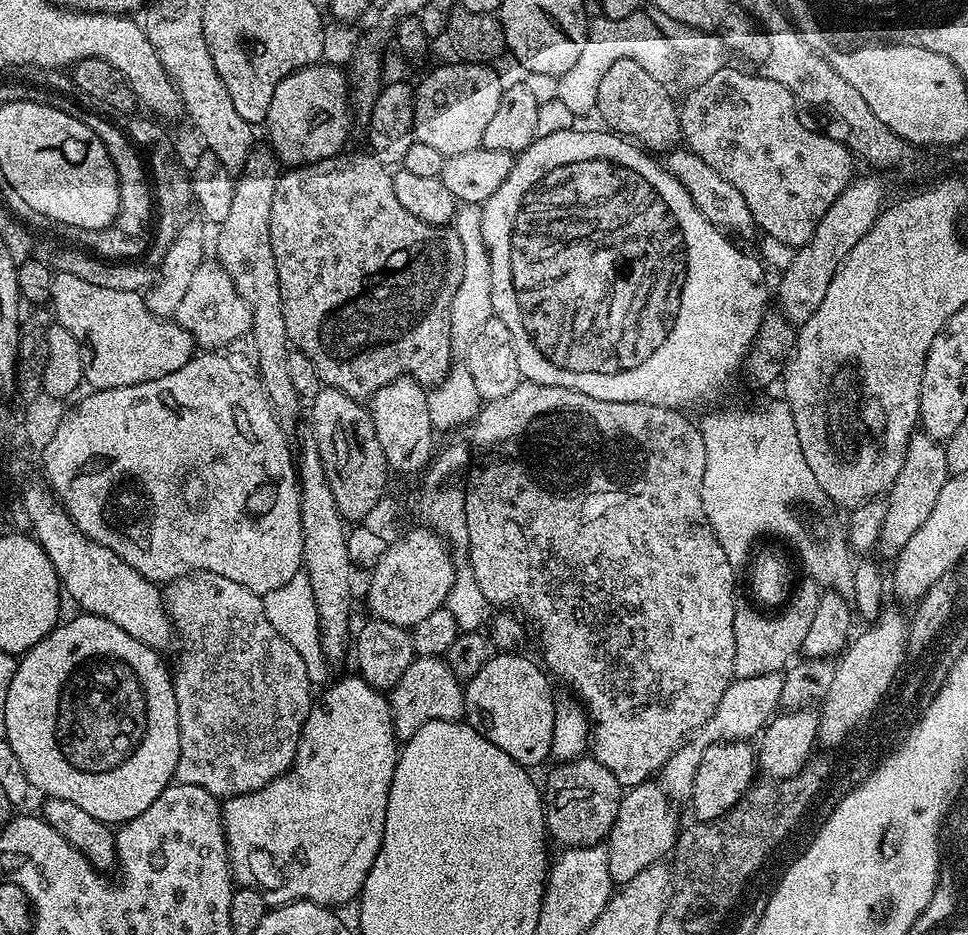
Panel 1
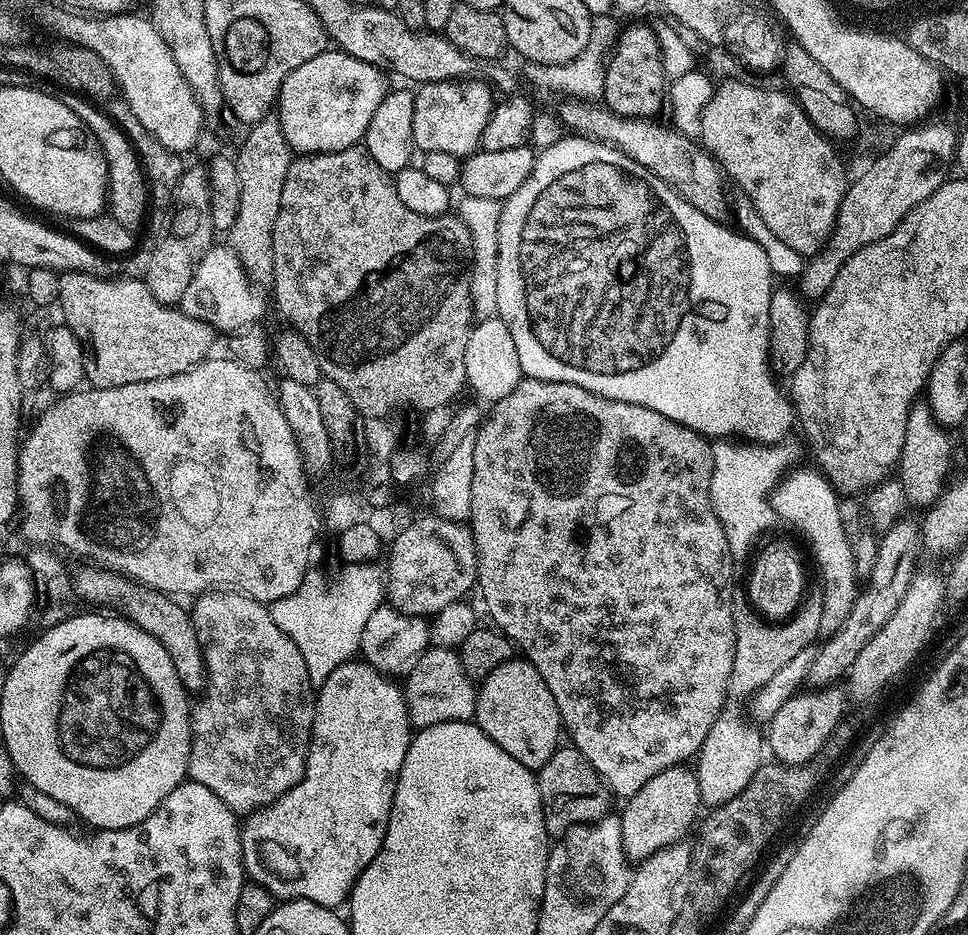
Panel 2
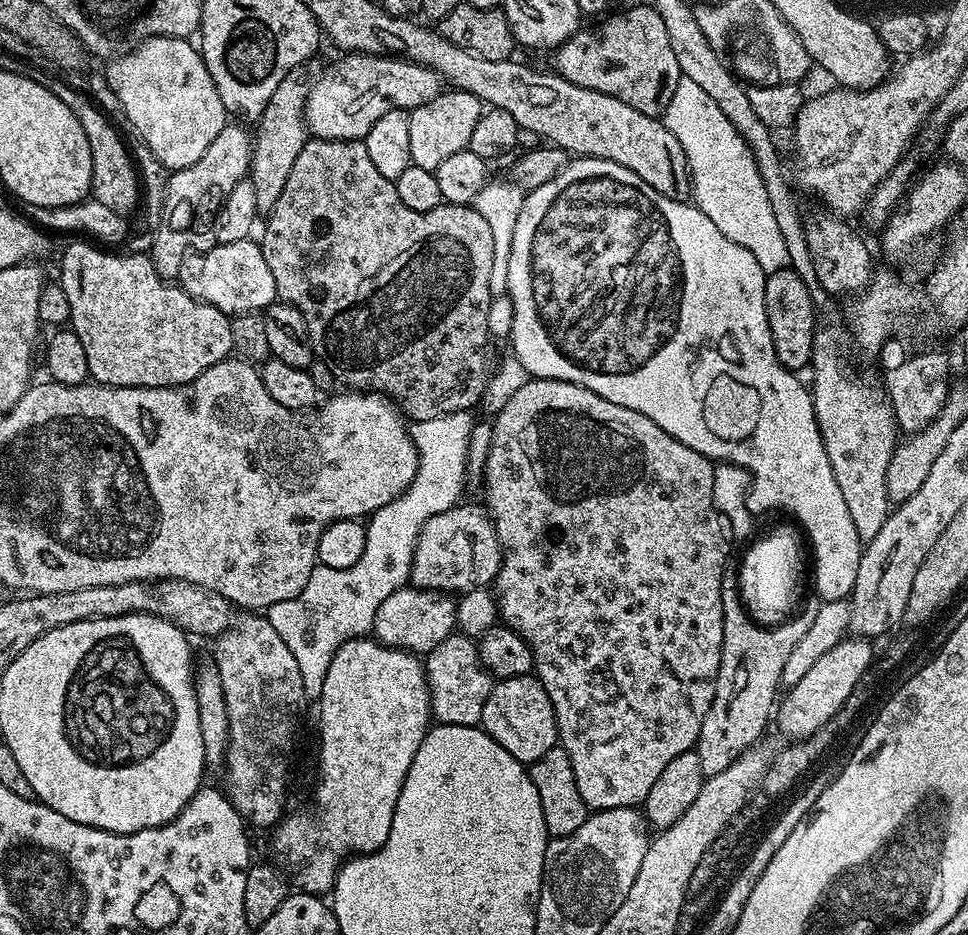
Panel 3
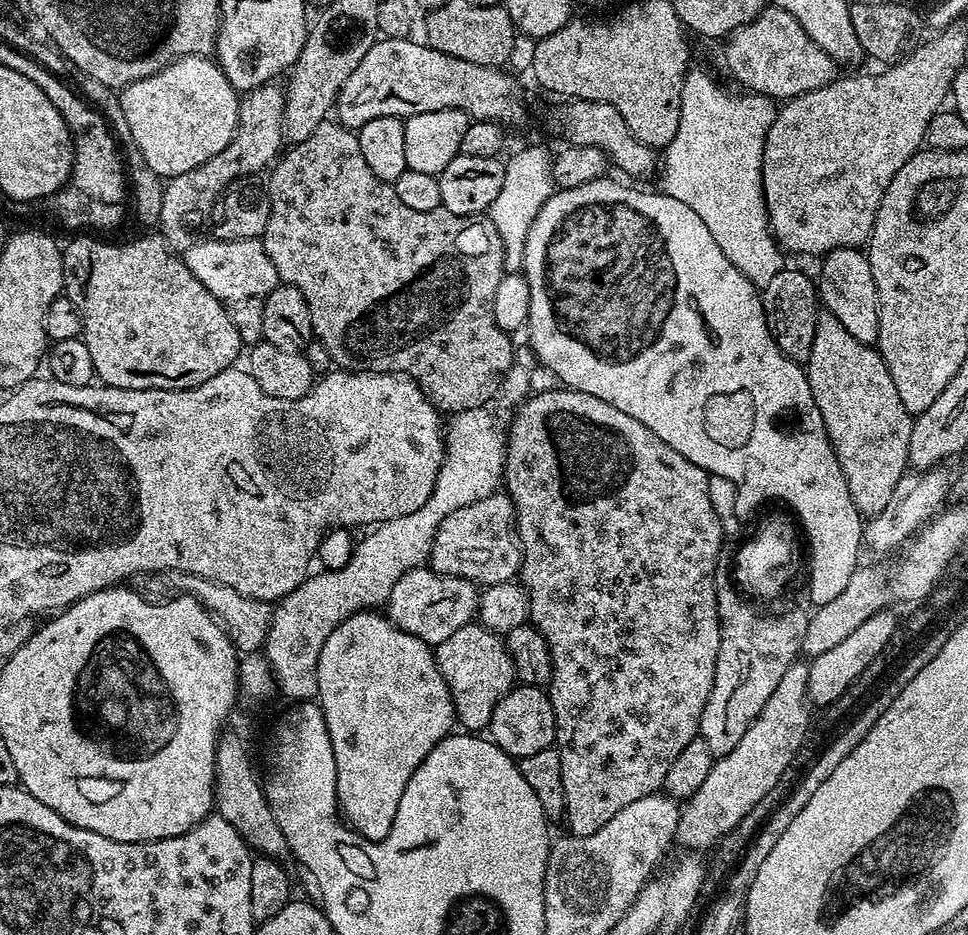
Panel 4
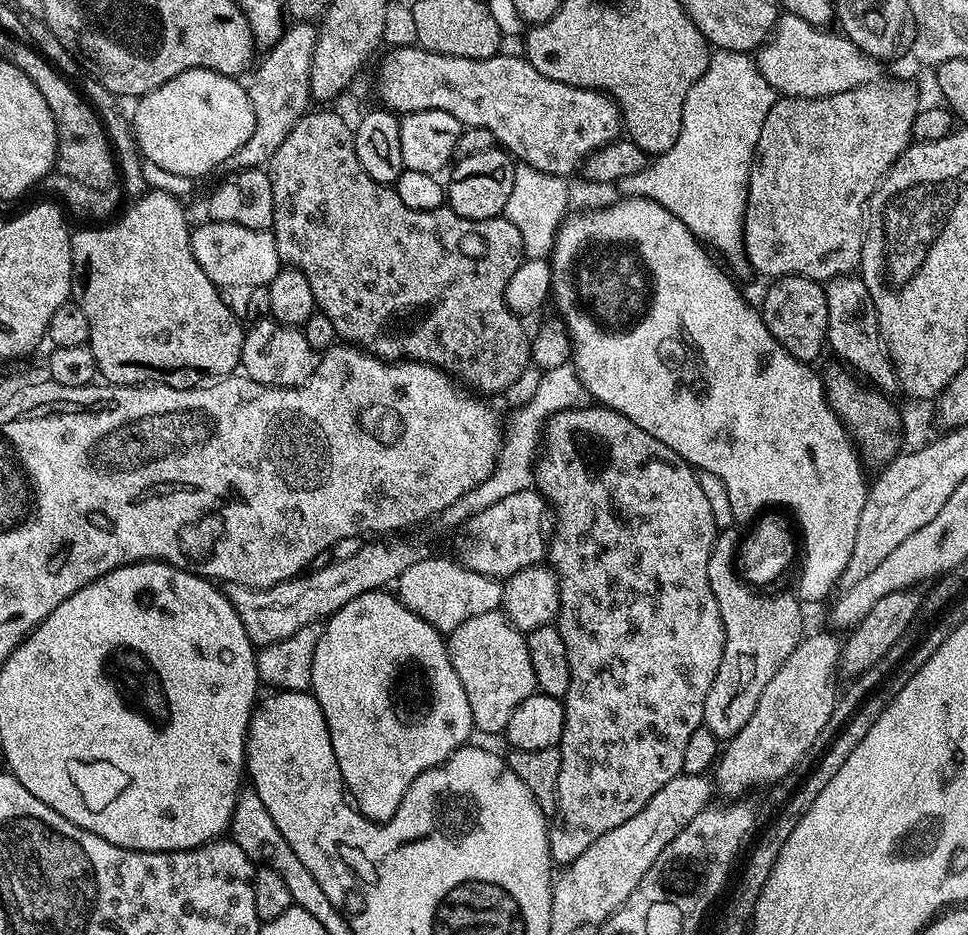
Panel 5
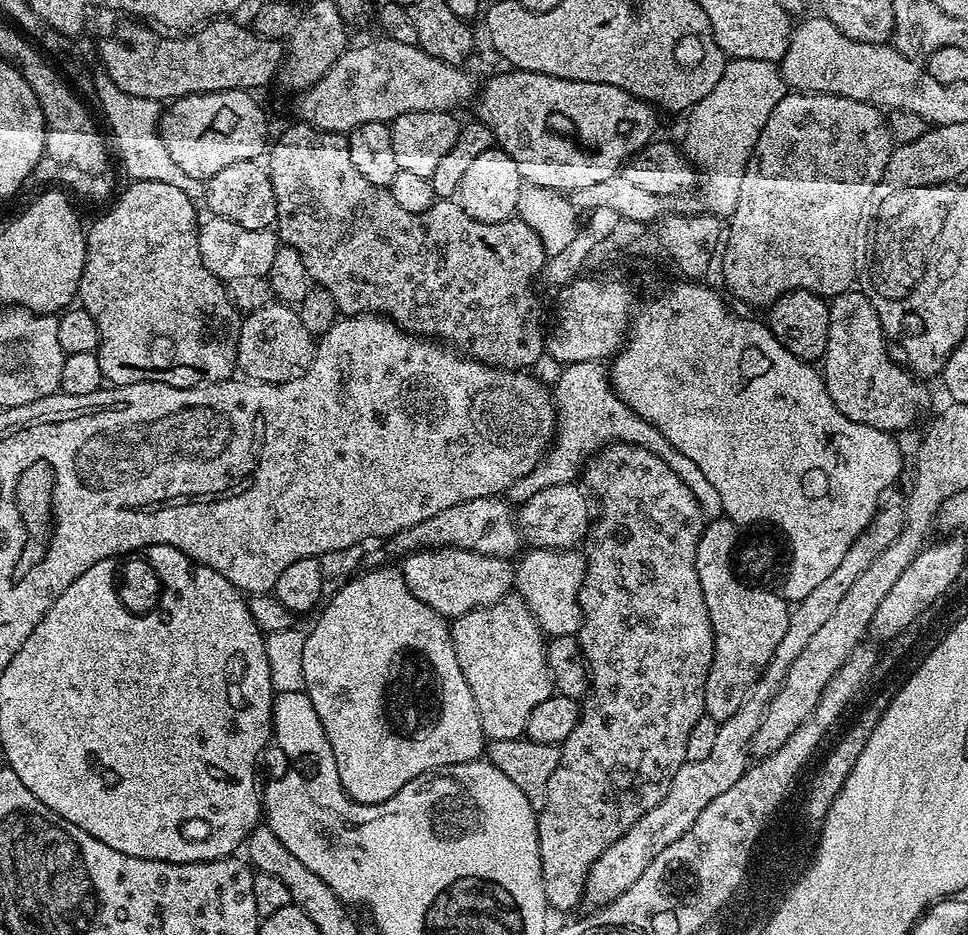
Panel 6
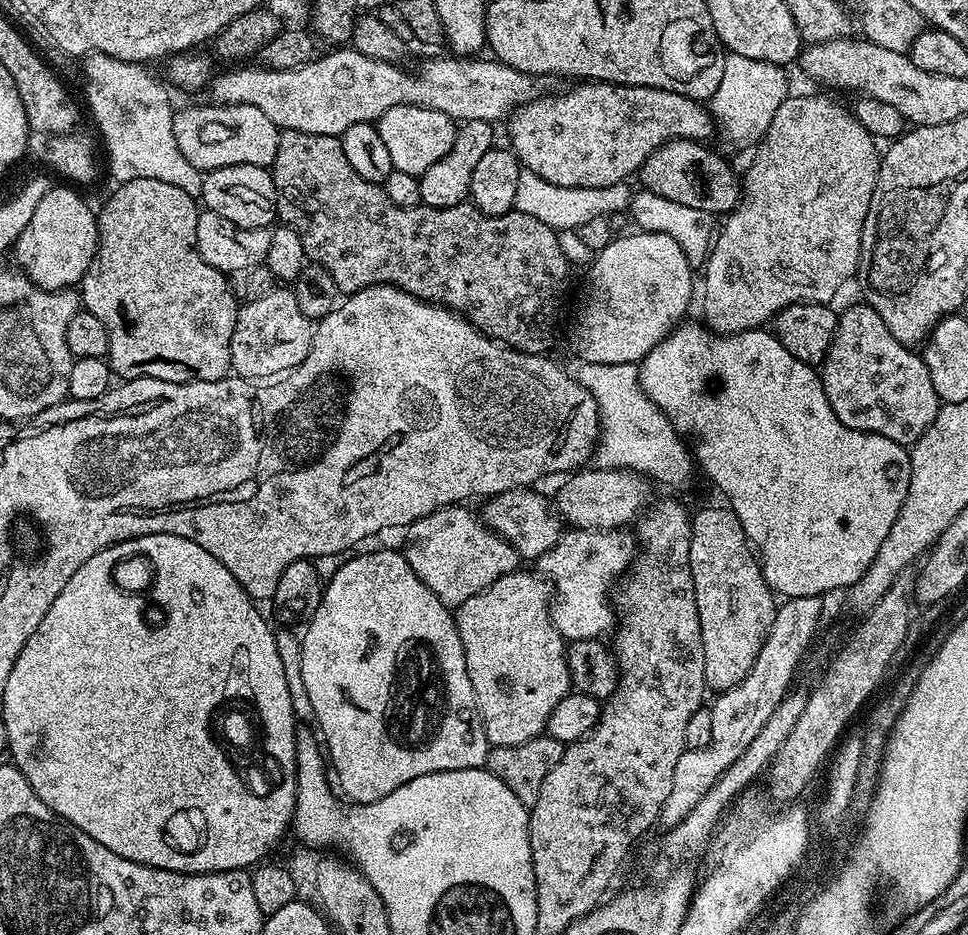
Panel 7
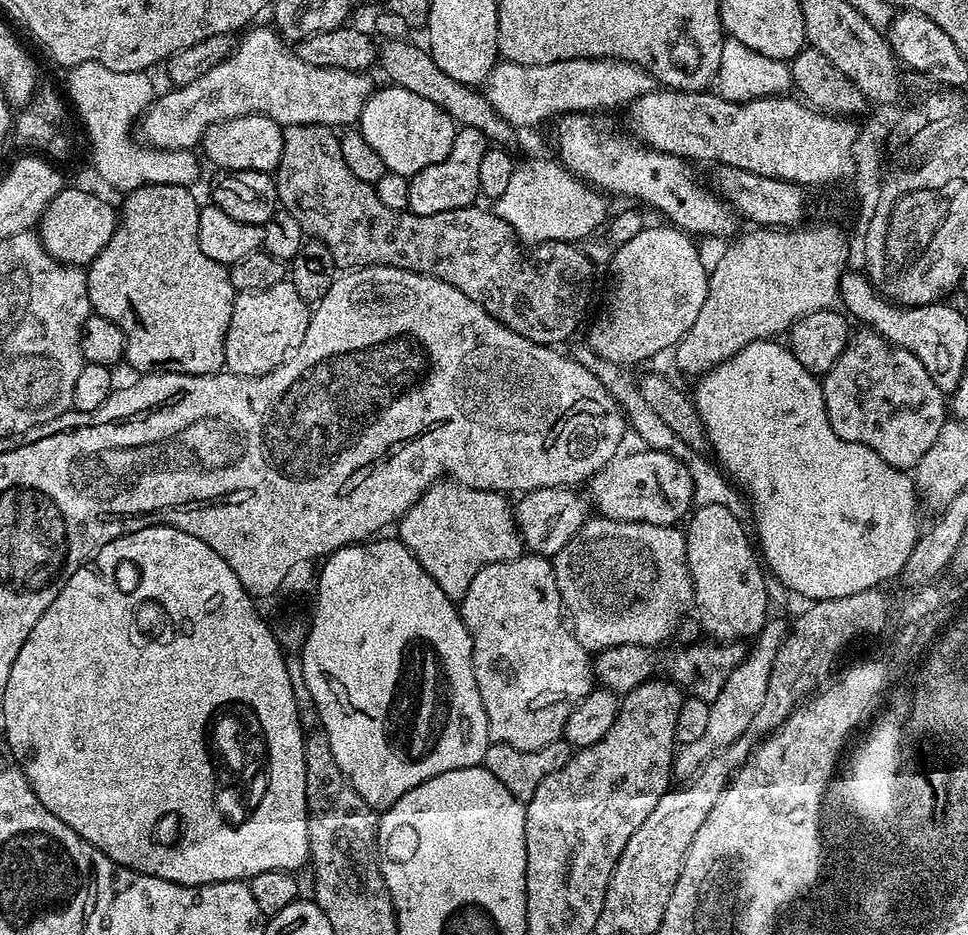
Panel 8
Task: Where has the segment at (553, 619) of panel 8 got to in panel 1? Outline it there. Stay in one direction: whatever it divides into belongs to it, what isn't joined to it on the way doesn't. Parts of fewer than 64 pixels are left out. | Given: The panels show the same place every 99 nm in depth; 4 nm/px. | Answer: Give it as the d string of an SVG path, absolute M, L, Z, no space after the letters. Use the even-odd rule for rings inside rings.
M416 656L406 666L406 674L387 693L388 705L397 737L408 740L426 722L435 720L459 721L464 716L464 689L461 681L453 676L450 666L438 656Z

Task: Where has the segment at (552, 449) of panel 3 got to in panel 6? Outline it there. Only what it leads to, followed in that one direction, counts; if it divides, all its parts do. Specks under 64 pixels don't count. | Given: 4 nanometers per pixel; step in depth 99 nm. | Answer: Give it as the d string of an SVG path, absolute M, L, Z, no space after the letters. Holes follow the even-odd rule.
M613 442L605 444L582 469L582 484L585 489L594 497L598 505L598 511L588 529L587 536L582 541L582 555L586 561L584 569L584 585L580 587L580 631L578 639L580 649L584 655L584 661L588 663L588 694L582 701L578 726L570 730L570 738L559 745L560 761L550 774L550 786L548 787L548 804L537 815L536 829L538 830L538 854L542 858L542 878L546 886L546 898L549 909L560 912L568 912L584 898L584 880L588 872L602 858L602 854L622 834L642 818L670 790L670 782L674 782L674 774L686 763L686 741L690 739L690 729L694 722L698 722L700 716L705 715L704 710L704 687L708 671L714 658L714 630L710 622L710 614L706 610L706 598L702 598L702 586L698 582L698 570L696 569L696 551L698 540L706 523L706 517L698 506L698 498L690 494L686 482L658 458L650 450L646 450L637 444L622 444Z

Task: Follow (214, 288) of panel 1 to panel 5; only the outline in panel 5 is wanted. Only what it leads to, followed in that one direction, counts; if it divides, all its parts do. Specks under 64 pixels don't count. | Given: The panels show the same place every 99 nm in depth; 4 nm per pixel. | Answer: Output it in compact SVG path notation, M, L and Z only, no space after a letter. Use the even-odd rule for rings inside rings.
M208 220L192 228L192 249L198 266L206 270L216 287L223 290L230 286L266 286L280 273L282 261L271 230L250 230L230 222Z

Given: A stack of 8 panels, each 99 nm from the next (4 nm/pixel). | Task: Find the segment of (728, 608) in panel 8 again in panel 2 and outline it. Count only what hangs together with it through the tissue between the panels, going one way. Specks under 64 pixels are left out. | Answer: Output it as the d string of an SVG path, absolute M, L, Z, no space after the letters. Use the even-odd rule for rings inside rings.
M736 586L732 589L732 617L736 635L734 664L728 679L728 700L732 702L725 703L721 708L714 726L710 726L710 734L706 734L706 742L702 742L694 760L700 802L709 809L719 808L721 804L730 802L730 798L742 794L766 756L766 740L761 729L759 732L746 712L744 717L743 710L732 703L734 700L747 701L754 697L759 688L766 686L766 682L770 682L770 678L774 678L774 674L778 674L778 670L782 670L782 666L786 666L786 662L790 662L790 658L798 654L798 650L809 647L813 643L812 639L821 635L823 591L813 590L807 597L803 611L792 614L785 627L777 627L754 618L744 593L743 587Z

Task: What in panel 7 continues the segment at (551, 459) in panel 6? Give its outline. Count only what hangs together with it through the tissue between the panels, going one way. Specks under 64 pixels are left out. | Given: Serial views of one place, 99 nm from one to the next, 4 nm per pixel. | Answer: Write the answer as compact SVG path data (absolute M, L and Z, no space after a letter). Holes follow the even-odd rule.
M589 364L584 371L588 372L579 373L578 379L590 390L600 411L600 439L592 451L591 463L598 468L630 468L672 488L686 487L692 480L692 468L694 472L689 445L642 390L639 367L636 364Z

